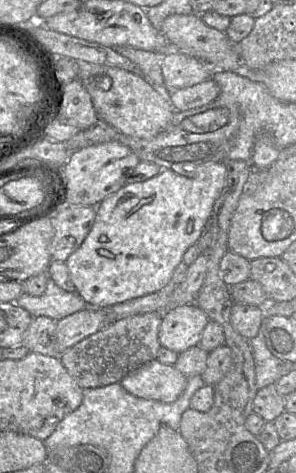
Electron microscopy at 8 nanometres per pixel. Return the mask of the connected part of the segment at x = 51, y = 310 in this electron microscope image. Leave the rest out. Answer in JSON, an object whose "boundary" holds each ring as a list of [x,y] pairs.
{"boundary":[[[48,277],[47,288],[40,296],[22,293],[16,300],[17,305],[26,309],[32,317],[47,316],[56,321],[77,311],[91,308],[76,291],[68,292],[60,288]]]}

